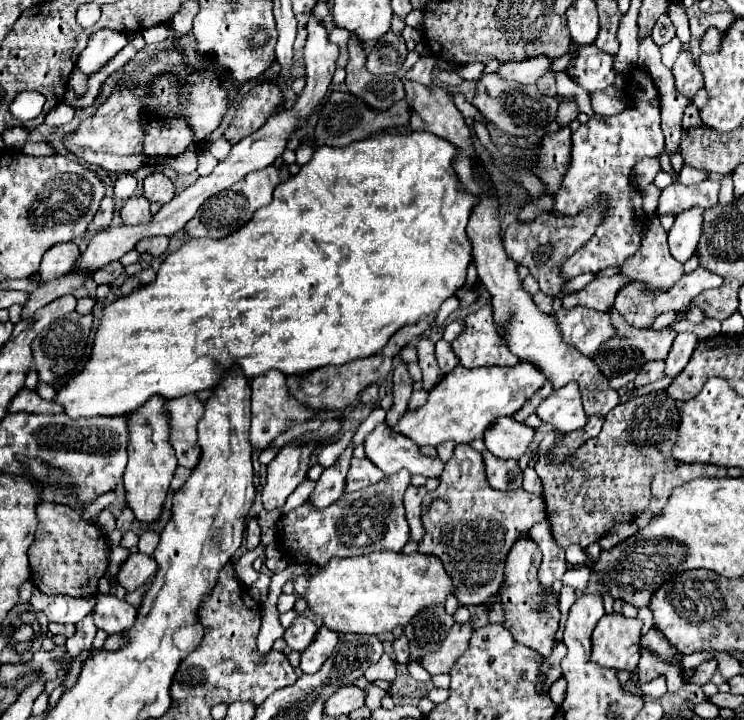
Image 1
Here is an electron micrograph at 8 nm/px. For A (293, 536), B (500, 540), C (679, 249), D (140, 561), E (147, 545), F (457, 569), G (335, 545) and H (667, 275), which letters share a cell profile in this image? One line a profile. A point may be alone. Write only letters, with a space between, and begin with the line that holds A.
A G
B F
C
D
E
H

